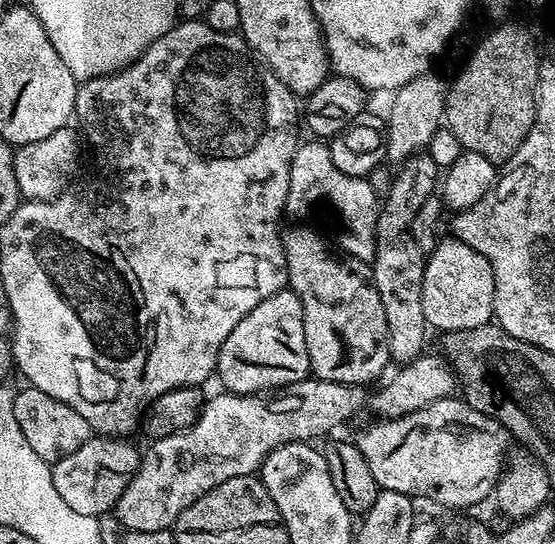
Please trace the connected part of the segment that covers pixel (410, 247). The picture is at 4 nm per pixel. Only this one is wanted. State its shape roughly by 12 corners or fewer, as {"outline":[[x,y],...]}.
{"outline":[[426,154],[399,165],[371,261],[392,360],[425,351],[426,253],[412,233],[438,188]]}

